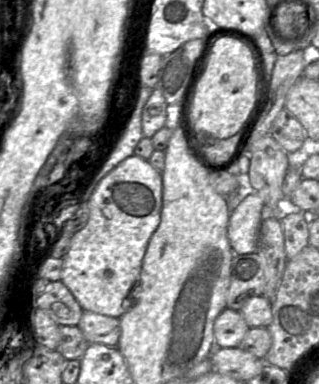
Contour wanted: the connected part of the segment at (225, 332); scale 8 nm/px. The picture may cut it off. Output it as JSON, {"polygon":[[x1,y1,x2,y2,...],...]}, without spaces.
{"polygon":[[225,308,214,322,216,348,238,347,249,326,240,311]]}

